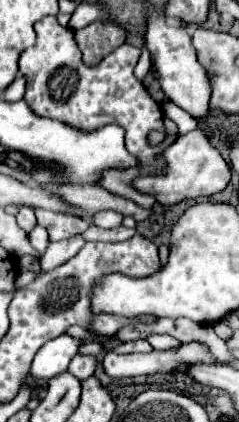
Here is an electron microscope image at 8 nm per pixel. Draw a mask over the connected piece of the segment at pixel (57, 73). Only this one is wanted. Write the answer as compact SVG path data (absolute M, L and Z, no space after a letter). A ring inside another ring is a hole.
M44 17L34 23L36 43L28 47L20 55L20 73L26 77L26 93L24 101L36 115L52 117L64 121L76 129L92 131L104 127L104 123L118 123L126 131L126 149L132 155L140 157L140 167L126 171L108 171L102 177L102 187L122 195L126 199L136 201L142 207L152 207L156 203L154 195L140 193L132 189L132 181L142 177L142 173L160 173L164 171L164 149L176 139L174 135L166 135L164 141L156 147L148 145L148 133L152 129L164 131L162 109L152 99L146 87L134 77L134 68L140 57L140 49L125 43L102 59L100 65L88 67L82 63L80 49L74 39L74 31L70 27L62 27L56 17Z

